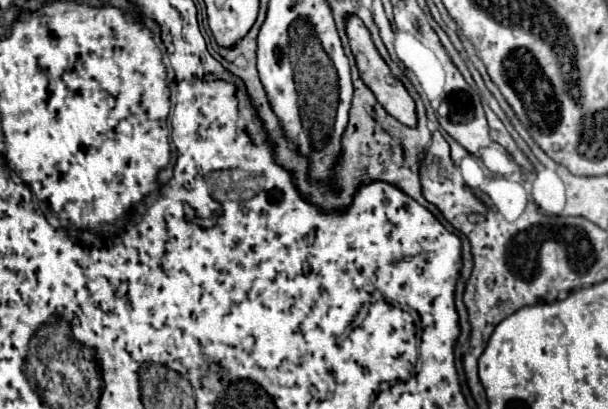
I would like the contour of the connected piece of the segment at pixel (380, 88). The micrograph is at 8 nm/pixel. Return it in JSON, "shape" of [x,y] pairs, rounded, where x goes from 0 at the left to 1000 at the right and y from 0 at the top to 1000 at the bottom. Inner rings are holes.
{"shape":[[[574,39],[574,49],[571,49],[571,88],[574,88],[574,108],[577,108],[577,122],[581,122],[581,137],[587,147],[590,181],[594,181],[597,200],[613,220],[620,249],[627,249],[627,259],[633,259],[633,269],[640,279],[646,279],[646,289],[653,289],[666,308],[686,308],[683,244],[676,240],[676,230],[669,225],[669,215],[663,210],[663,200],[640,171],[640,161],[633,156],[633,147],[620,132],[620,117],[613,112],[607,73],[600,68],[600,59],[587,39]]]}

